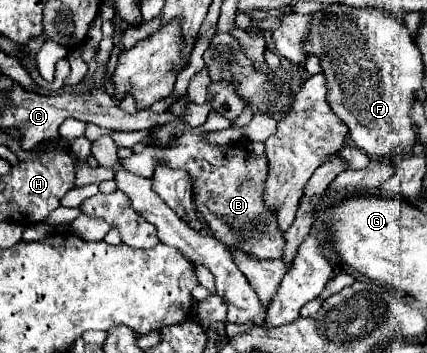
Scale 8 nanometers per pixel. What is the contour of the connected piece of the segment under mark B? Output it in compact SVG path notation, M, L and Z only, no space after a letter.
M189 130L168 147L147 146L141 154L133 152L129 158L121 160L121 166L127 172L133 172L145 178L153 177L157 162L163 162L169 168L187 170L193 184L195 206L207 220L213 236L217 236L229 248L235 246L261 260L279 258L283 254L285 238L277 228L277 218L267 210L261 198L263 184L269 170L265 156L245 154L247 150L241 148L239 142L213 146L203 142L203 138L205 136L201 132Z

